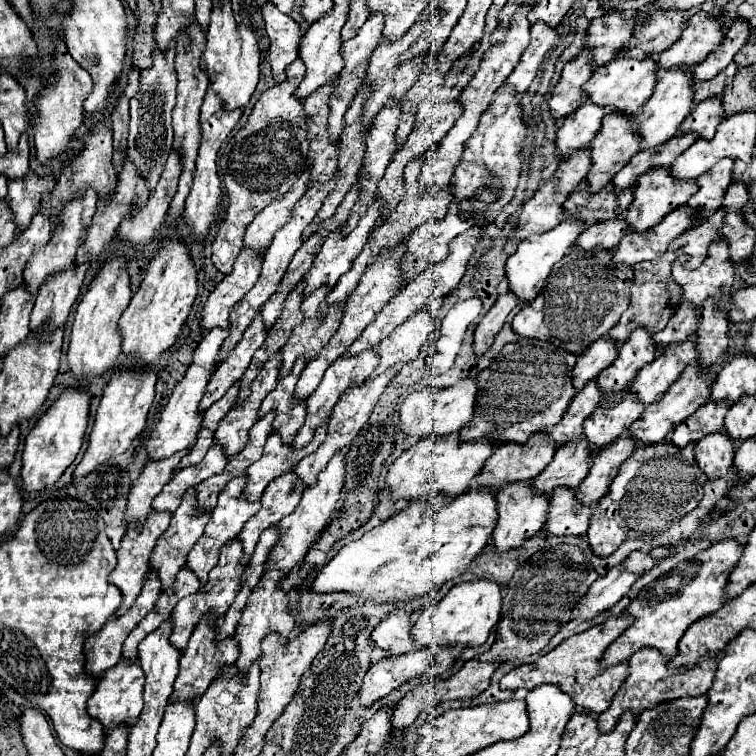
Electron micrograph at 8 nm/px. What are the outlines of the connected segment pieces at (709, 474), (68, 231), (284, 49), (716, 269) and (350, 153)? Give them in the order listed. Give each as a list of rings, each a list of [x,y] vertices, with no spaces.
[[[711,433],[695,445],[695,457],[707,479],[725,477],[733,465],[735,441],[721,433]]]
[[[83,199],[69,201],[65,209],[61,209],[61,221],[53,227],[51,239],[45,243],[43,249],[29,257],[29,265],[23,271],[27,291],[37,295],[39,287],[43,285],[45,277],[63,269],[69,269],[75,261],[77,247],[81,245],[83,237]]]
[[[265,3],[261,7],[261,15],[265,21],[265,29],[271,41],[269,57],[273,79],[277,83],[285,81],[285,67],[299,57],[299,41],[301,41],[301,27],[289,15],[281,13],[273,3]]]
[[[713,241],[709,245],[709,255],[699,269],[685,269],[687,257],[679,257],[673,263],[673,277],[683,287],[681,303],[691,303],[693,307],[703,307],[705,299],[719,299],[729,295],[735,265],[729,261],[729,247],[725,241]]]
[[[369,87],[361,89],[361,93],[355,95],[351,107],[347,109],[345,127],[339,137],[339,161],[337,161],[337,171],[335,171],[337,185],[335,185],[333,193],[329,193],[329,197],[325,199],[321,213],[317,213],[317,221],[313,221],[313,225],[309,225],[309,233],[305,233],[305,241],[319,229],[319,225],[325,219],[333,217],[333,213],[345,199],[351,185],[357,181],[357,171],[361,167],[363,147],[365,147],[365,131],[361,125],[361,107],[363,107],[363,99],[369,95],[369,91],[371,91]]]

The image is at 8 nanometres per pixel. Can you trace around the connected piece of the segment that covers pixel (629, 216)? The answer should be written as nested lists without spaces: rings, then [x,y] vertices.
[[[653,169],[653,171],[639,177],[637,185],[633,187],[633,203],[625,211],[623,219],[625,219],[627,227],[633,231],[639,231],[639,233],[647,231],[653,225],[657,225],[675,207],[685,205],[693,193],[697,193],[695,181],[677,181],[675,177],[671,177],[669,169]]]

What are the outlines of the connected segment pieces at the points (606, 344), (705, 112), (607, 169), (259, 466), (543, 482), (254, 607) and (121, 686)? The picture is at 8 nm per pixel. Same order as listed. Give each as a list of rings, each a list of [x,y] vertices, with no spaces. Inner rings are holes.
[[[599,339],[589,345],[573,367],[573,387],[581,391],[591,379],[597,377],[597,373],[609,367],[613,363],[613,357],[617,357],[617,349],[619,347],[609,339]]]
[[[711,97],[693,107],[693,113],[681,123],[681,133],[697,133],[701,139],[713,139],[717,125],[725,119],[719,97]]]
[[[609,113],[601,119],[601,129],[597,131],[595,139],[587,149],[591,149],[591,169],[587,173],[587,183],[589,183],[589,193],[599,193],[629,161],[631,157],[639,151],[639,135],[633,131],[633,119],[623,117],[621,113]]]
[[[327,425],[319,427],[315,437],[313,437],[313,441],[303,449],[291,449],[289,445],[281,443],[279,433],[271,433],[267,437],[263,457],[247,469],[247,485],[243,489],[243,499],[259,501],[263,491],[265,491],[265,487],[275,477],[279,477],[281,473],[293,471],[293,467],[297,465],[297,461],[301,461],[301,457],[307,457],[309,453],[317,451],[317,447],[325,439],[325,431],[327,431]]]
[[[585,439],[579,443],[563,445],[555,451],[553,461],[545,467],[545,471],[531,481],[531,487],[541,495],[551,495],[555,487],[577,489],[577,485],[581,485],[589,473],[591,459],[593,455]]]
[[[275,569],[267,571],[265,577],[261,577],[257,587],[253,589],[245,609],[241,611],[241,619],[239,619],[239,623],[235,627],[235,633],[233,633],[233,637],[235,637],[237,645],[239,645],[239,651],[241,651],[241,655],[239,655],[237,663],[235,663],[241,669],[241,673],[247,673],[249,667],[261,655],[261,641],[263,641],[263,637],[267,637],[269,633],[279,633],[281,643],[285,645],[287,639],[289,639],[291,629],[295,627],[295,619],[293,619],[293,615],[289,611],[289,595],[281,589],[281,581],[283,581],[281,573],[277,573]]]
[[[121,659],[115,667],[111,667],[101,681],[97,681],[95,693],[87,701],[87,713],[93,715],[105,729],[111,729],[111,725],[135,725],[137,717],[141,715],[143,709],[143,683],[145,675],[139,667],[139,663],[127,663]]]

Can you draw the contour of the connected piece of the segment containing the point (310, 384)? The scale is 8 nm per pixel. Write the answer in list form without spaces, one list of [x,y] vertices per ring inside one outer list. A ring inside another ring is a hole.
[[[401,243],[401,245],[399,245],[397,249],[393,249],[391,253],[381,251],[381,257],[377,257],[375,263],[369,265],[369,269],[365,271],[365,275],[361,277],[361,281],[357,283],[355,291],[349,295],[349,299],[347,299],[347,303],[345,303],[343,317],[341,317],[341,323],[339,323],[335,335],[329,339],[329,343],[323,347],[323,351],[317,355],[317,359],[315,359],[315,361],[309,361],[307,367],[303,369],[303,373],[301,373],[299,381],[297,381],[297,387],[295,387],[295,395],[293,395],[295,403],[305,401],[305,399],[317,389],[317,385],[319,385],[321,379],[323,379],[325,369],[327,369],[333,361],[337,361],[337,357],[343,357],[343,355],[347,353],[347,347],[363,333],[365,325],[369,325],[369,323],[373,321],[373,317],[377,317],[377,313],[383,309],[383,305],[397,293],[397,289],[399,289],[399,285],[401,285],[399,261],[401,261],[401,257],[405,255],[405,251],[407,251],[407,247],[405,247],[405,243]]]

